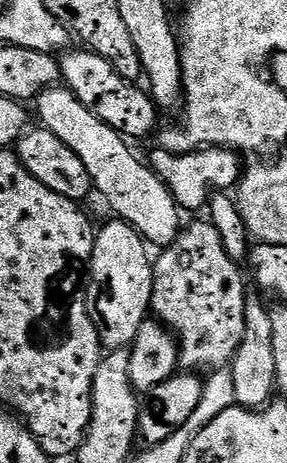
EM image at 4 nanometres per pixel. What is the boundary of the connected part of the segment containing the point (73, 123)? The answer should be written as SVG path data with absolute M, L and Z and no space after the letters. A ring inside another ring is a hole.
M65 85L49 88L35 100L37 115L41 118L40 126L46 131L55 133L83 165L87 165L87 173L91 173L94 188L109 202L118 220L131 224L141 234L141 238L148 241L154 248L164 249L175 242L182 226L182 212L173 195L165 187L165 182L153 172L153 168L141 163L133 156L123 136L100 120L83 103L77 99L75 92Z

